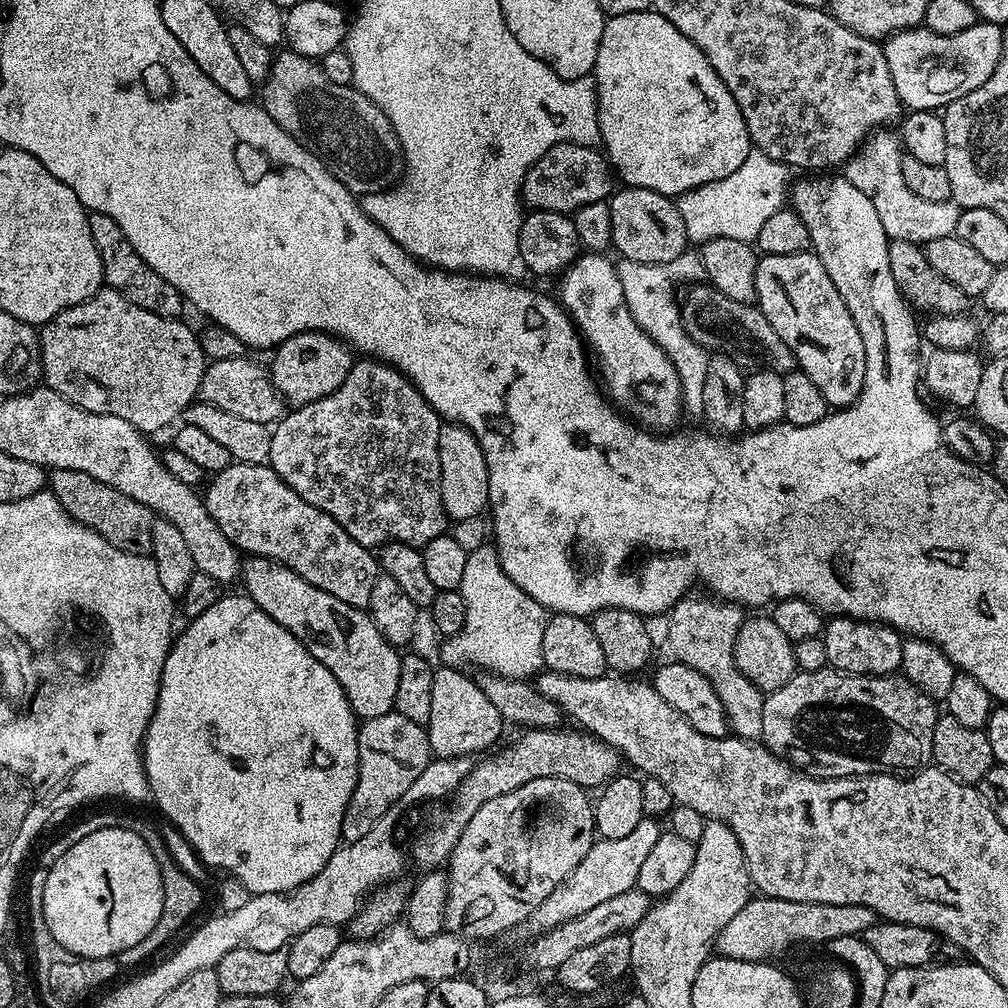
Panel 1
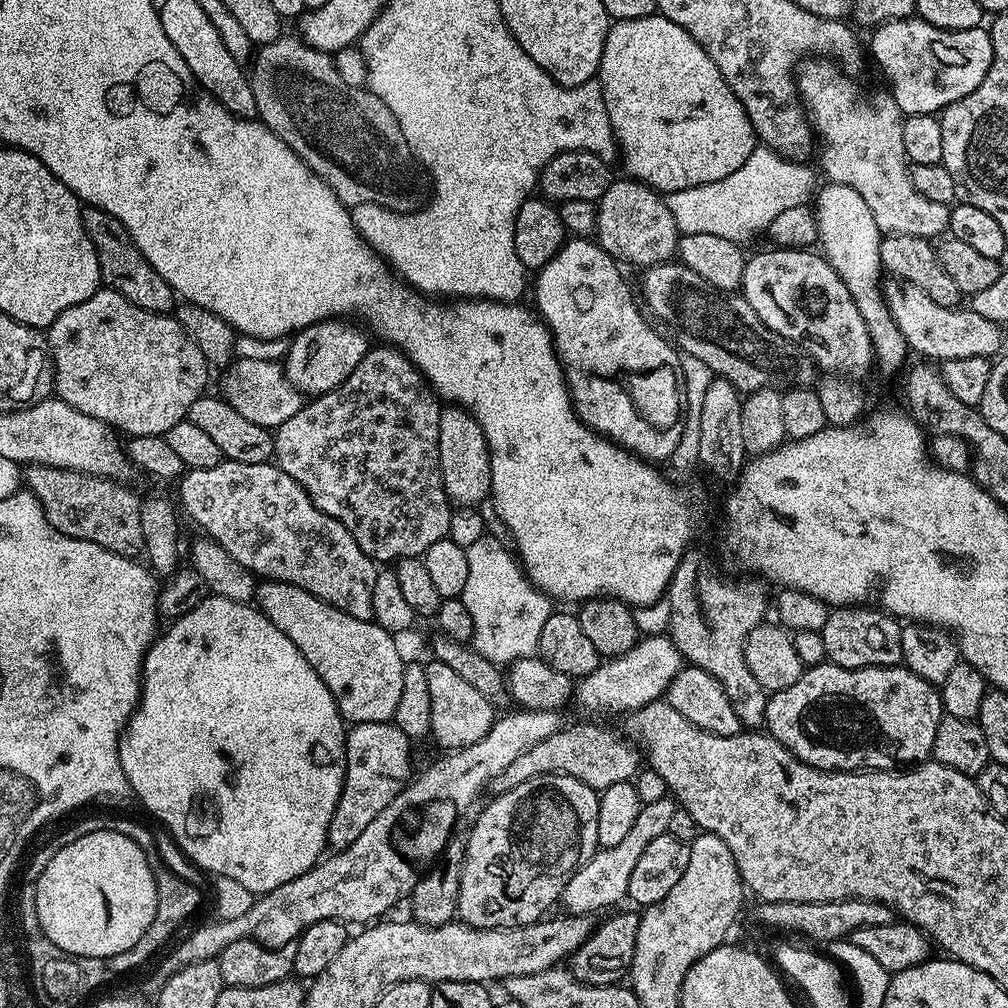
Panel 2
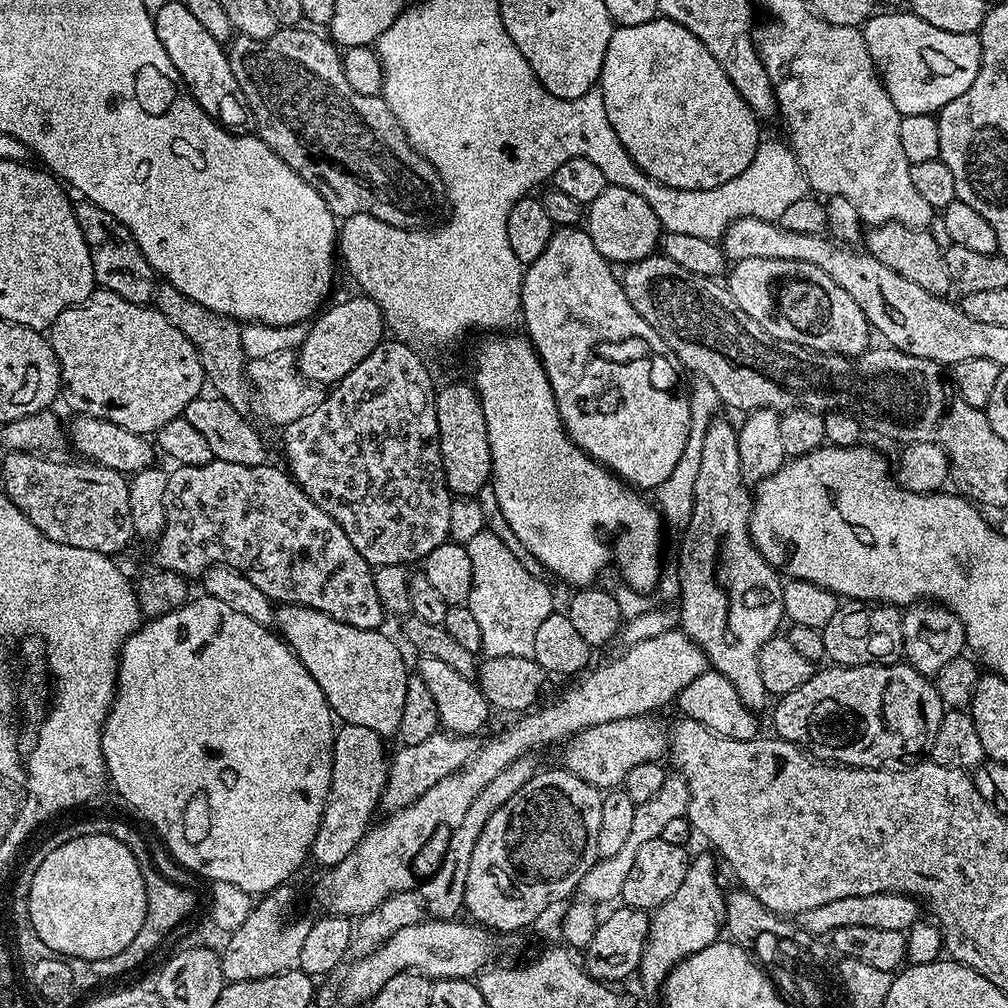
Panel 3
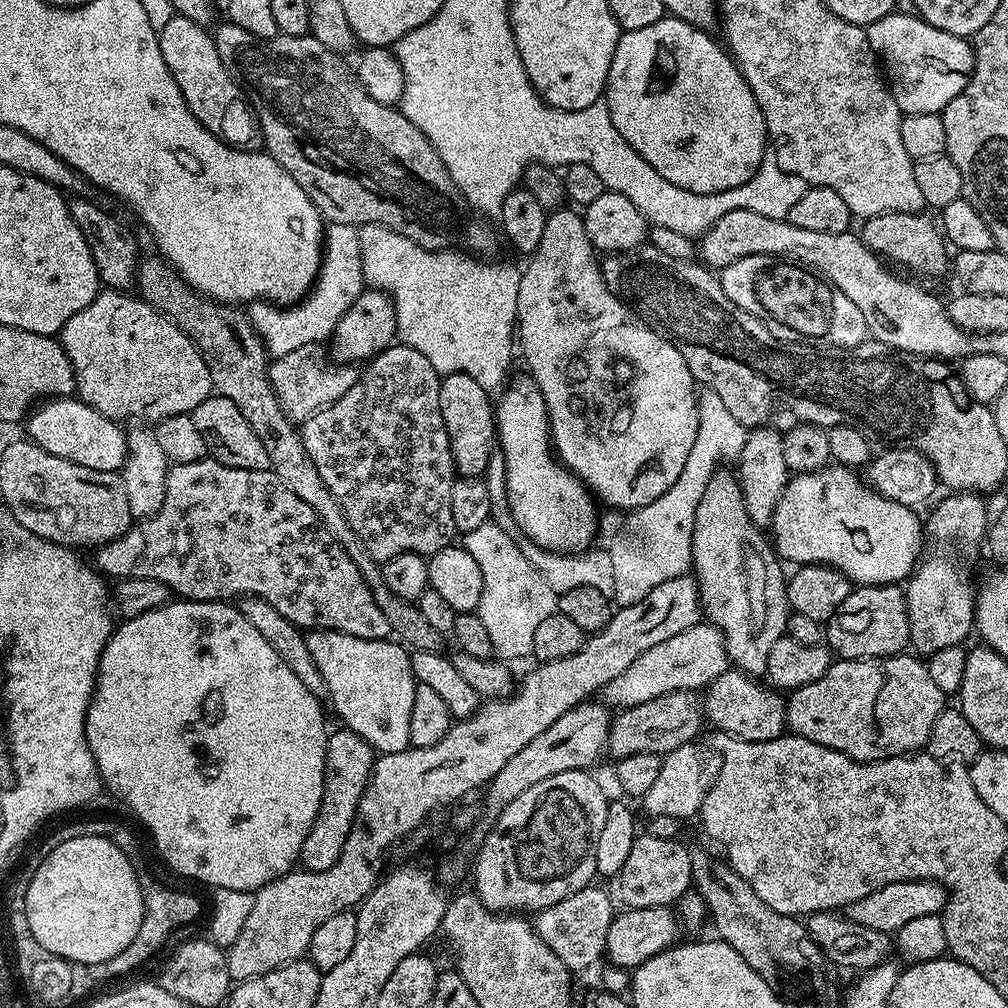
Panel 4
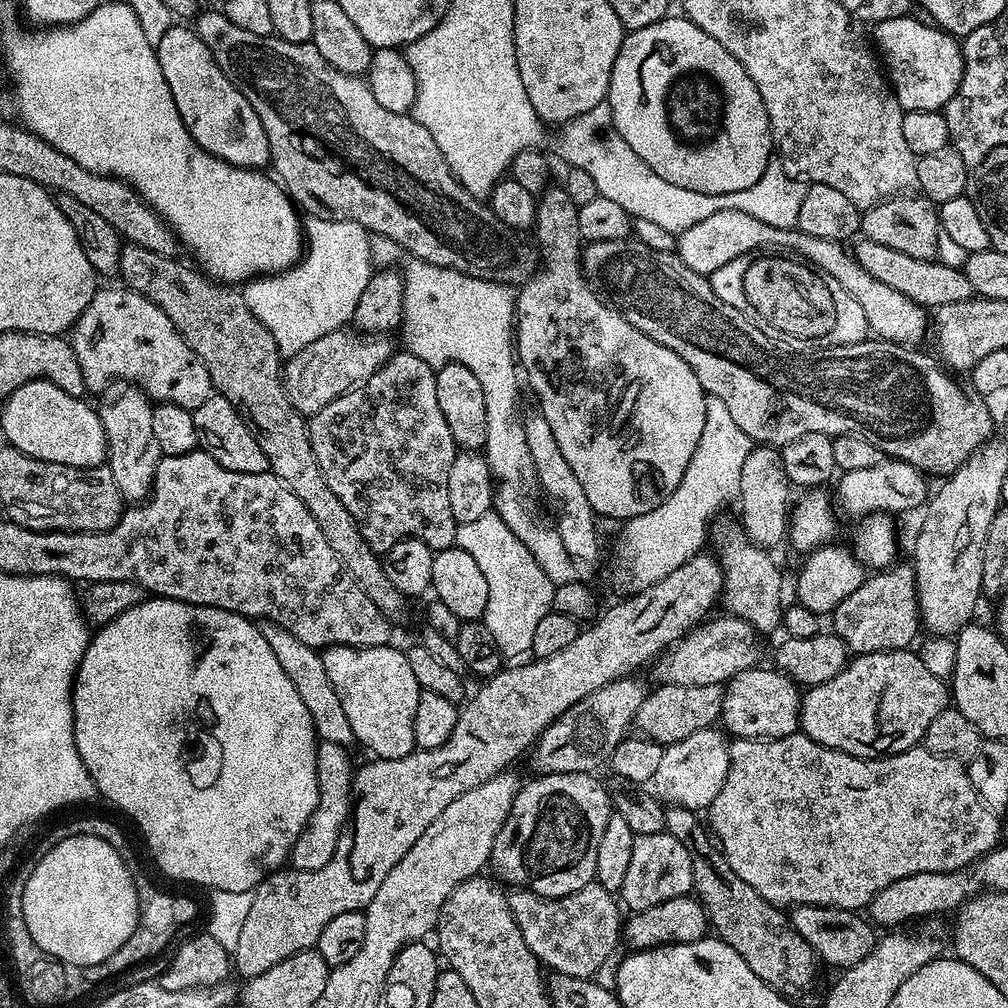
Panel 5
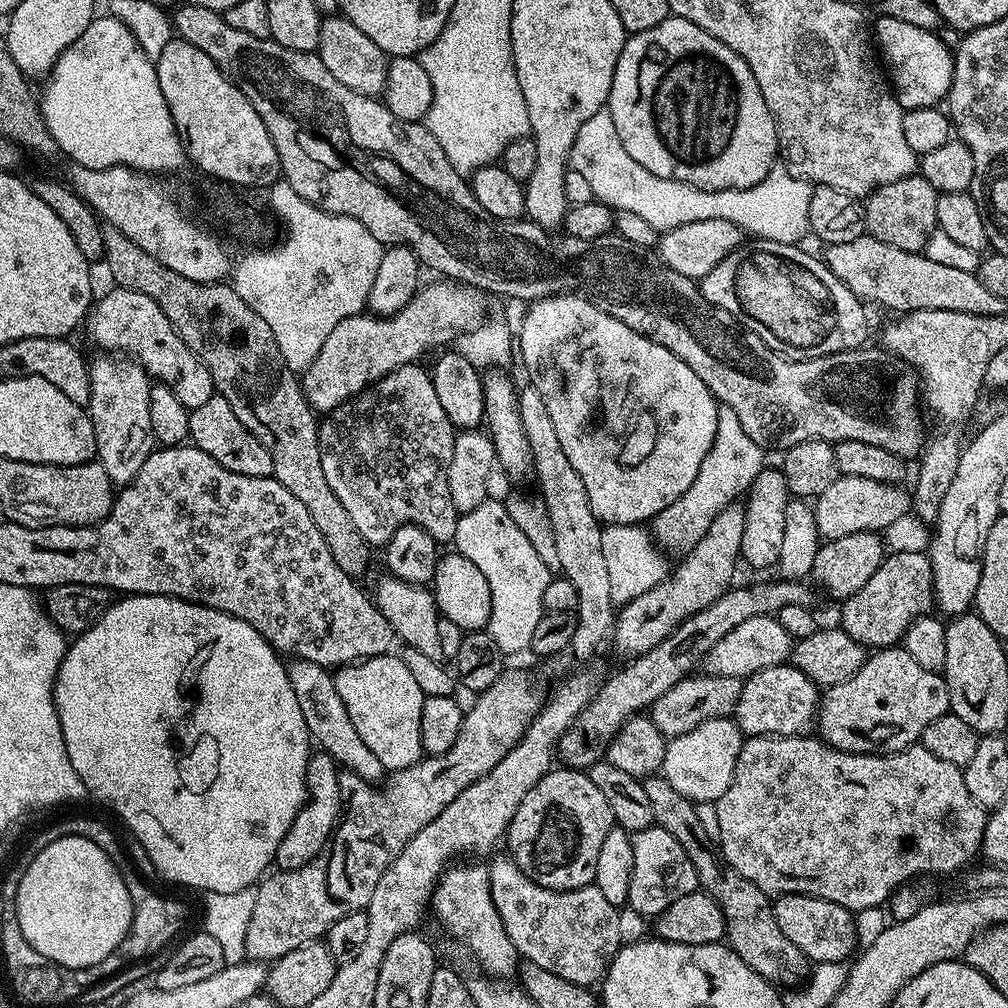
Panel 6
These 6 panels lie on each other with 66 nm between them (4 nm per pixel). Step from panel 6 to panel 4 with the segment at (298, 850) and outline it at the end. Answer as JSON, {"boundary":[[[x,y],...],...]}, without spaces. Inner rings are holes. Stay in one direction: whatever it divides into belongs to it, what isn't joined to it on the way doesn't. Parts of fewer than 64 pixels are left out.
{"boundary":[[[341,727],[339,731],[333,731],[328,737],[322,802],[314,818],[314,826],[310,826],[310,834],[306,842],[302,842],[300,851],[299,863],[310,872],[330,870],[330,866],[338,862],[348,835],[356,824],[356,808],[360,805],[360,796],[372,776],[374,750],[349,728]]]}

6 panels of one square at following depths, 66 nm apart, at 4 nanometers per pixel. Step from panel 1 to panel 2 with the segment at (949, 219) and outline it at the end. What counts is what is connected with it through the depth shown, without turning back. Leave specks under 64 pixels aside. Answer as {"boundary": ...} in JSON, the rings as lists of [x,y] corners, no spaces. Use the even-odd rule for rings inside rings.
{"boundary":[[[808,58],[799,65],[794,76],[795,91],[802,101],[802,107],[818,141],[821,168],[819,171],[821,173],[824,171],[829,181],[840,184],[843,188],[856,190],[862,196],[862,202],[870,206],[870,214],[874,214],[874,222],[878,222],[881,233],[890,236],[910,234],[914,238],[926,238],[931,241],[943,237],[948,232],[949,205],[930,202],[930,198],[918,194],[918,190],[914,190],[914,182],[910,182],[908,177],[908,168],[904,166],[900,168],[900,160],[902,161],[900,131],[904,125],[900,108],[888,94],[876,96],[873,100],[864,96],[860,100],[855,84],[835,67],[839,68],[827,59]]]}

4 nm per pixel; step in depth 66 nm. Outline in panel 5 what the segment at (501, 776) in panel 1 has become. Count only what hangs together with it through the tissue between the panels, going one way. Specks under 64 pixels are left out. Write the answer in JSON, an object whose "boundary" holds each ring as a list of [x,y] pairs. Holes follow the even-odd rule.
{"boundary":[[[660,684],[656,689],[653,687],[642,702],[642,706],[638,706],[634,724],[639,735],[667,746],[674,742],[682,742],[682,738],[690,738],[694,730],[713,727],[720,719],[723,701],[724,690],[718,684],[710,686]]]}

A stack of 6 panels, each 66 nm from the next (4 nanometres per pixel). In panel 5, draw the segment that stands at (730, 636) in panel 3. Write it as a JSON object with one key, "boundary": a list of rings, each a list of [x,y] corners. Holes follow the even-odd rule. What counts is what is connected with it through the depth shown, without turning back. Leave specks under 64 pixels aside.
{"boundary":[[[717,518],[710,525],[710,548],[724,575],[722,604],[725,604],[731,615],[745,620],[757,633],[772,632],[782,624],[782,603],[780,591],[784,588],[784,580],[780,577],[780,568],[772,561],[773,553],[760,548],[744,533],[739,519],[724,520]]]}

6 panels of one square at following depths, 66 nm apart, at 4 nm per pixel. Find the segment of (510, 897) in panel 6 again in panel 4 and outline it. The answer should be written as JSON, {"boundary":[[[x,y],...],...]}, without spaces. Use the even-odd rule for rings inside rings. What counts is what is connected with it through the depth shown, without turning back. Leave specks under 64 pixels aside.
{"boundary":[[[589,886],[578,890],[578,894],[570,894],[562,902],[544,908],[535,913],[534,927],[536,933],[562,958],[569,973],[584,972],[591,964],[596,964],[605,955],[606,934],[610,934],[610,924],[614,915],[612,900],[597,886]]]}

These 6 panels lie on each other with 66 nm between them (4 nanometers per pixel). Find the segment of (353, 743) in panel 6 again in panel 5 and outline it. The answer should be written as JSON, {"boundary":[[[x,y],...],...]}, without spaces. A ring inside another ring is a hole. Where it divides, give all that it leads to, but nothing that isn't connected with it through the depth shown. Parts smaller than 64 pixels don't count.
{"boundary":[[[264,622],[259,625],[262,638],[270,642],[270,650],[274,650],[274,658],[282,670],[286,670],[286,678],[294,682],[294,690],[306,702],[306,710],[310,710],[310,722],[314,722],[314,730],[320,740],[334,742],[345,746],[353,743],[350,721],[346,719],[346,713],[342,710],[342,702],[338,702],[338,694],[334,694],[334,686],[330,686],[330,677],[326,675],[323,655],[317,649],[306,646],[304,642],[298,642],[290,630],[271,622]]]}

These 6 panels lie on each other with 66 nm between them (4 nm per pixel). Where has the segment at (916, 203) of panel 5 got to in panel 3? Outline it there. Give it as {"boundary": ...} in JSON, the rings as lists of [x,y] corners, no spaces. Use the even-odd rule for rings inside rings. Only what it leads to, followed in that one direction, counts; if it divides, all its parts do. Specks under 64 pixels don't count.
{"boundary":[[[886,222],[869,227],[862,244],[871,256],[878,258],[878,262],[890,266],[894,274],[910,278],[910,282],[922,286],[922,290],[926,290],[931,296],[947,297],[948,291],[953,291],[954,285],[950,270],[946,266],[945,245],[939,244],[930,233],[928,228],[911,228],[902,226],[902,222]]]}

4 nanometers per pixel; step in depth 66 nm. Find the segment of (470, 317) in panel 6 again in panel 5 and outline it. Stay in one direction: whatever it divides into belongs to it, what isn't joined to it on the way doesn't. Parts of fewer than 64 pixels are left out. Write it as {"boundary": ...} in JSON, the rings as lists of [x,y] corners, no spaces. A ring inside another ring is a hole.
{"boundary":[[[341,330],[314,338],[306,350],[298,350],[298,354],[287,357],[283,365],[282,379],[290,402],[305,418],[318,414],[318,410],[330,406],[334,398],[370,378],[370,374],[377,372],[392,357],[394,345],[388,340],[391,339],[384,334],[361,334],[355,330]]]}

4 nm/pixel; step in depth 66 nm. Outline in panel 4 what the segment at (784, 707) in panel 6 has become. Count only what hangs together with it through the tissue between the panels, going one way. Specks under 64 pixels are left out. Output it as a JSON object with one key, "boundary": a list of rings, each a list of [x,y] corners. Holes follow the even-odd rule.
{"boundary":[[[739,670],[718,674],[718,678],[714,678],[702,692],[702,707],[707,723],[712,723],[717,733],[746,742],[766,742],[785,735],[785,697],[779,691],[769,690],[760,683],[759,679]]]}

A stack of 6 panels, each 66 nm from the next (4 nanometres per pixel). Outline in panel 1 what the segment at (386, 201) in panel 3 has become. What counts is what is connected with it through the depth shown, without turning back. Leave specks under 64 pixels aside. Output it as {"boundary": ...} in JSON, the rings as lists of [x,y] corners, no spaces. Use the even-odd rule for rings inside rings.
{"boundary":[[[291,50],[280,51],[275,53],[267,80],[262,84],[262,106],[268,111],[270,118],[274,118],[274,122],[278,122],[278,126],[282,126],[286,134],[316,153],[353,196],[363,198],[371,196],[373,192],[383,192],[393,187],[404,175],[404,152],[387,114],[352,84],[338,86],[330,82],[330,78],[326,78],[313,57]]]}

